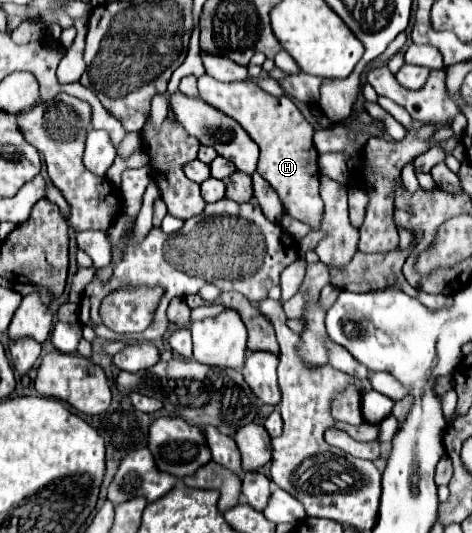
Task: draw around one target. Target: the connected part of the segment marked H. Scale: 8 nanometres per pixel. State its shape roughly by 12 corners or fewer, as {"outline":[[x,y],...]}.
{"outline":[[198,78],[206,104],[260,146],[258,174],[318,230],[314,128],[254,80]]}

